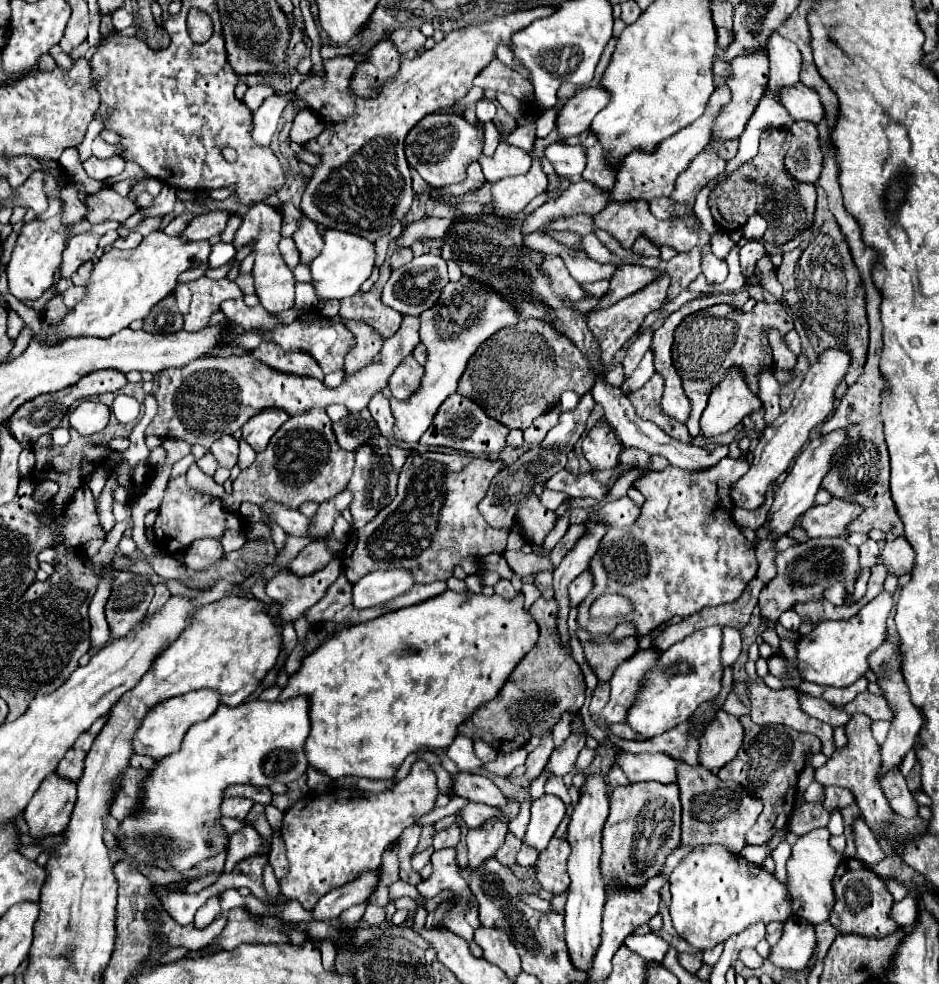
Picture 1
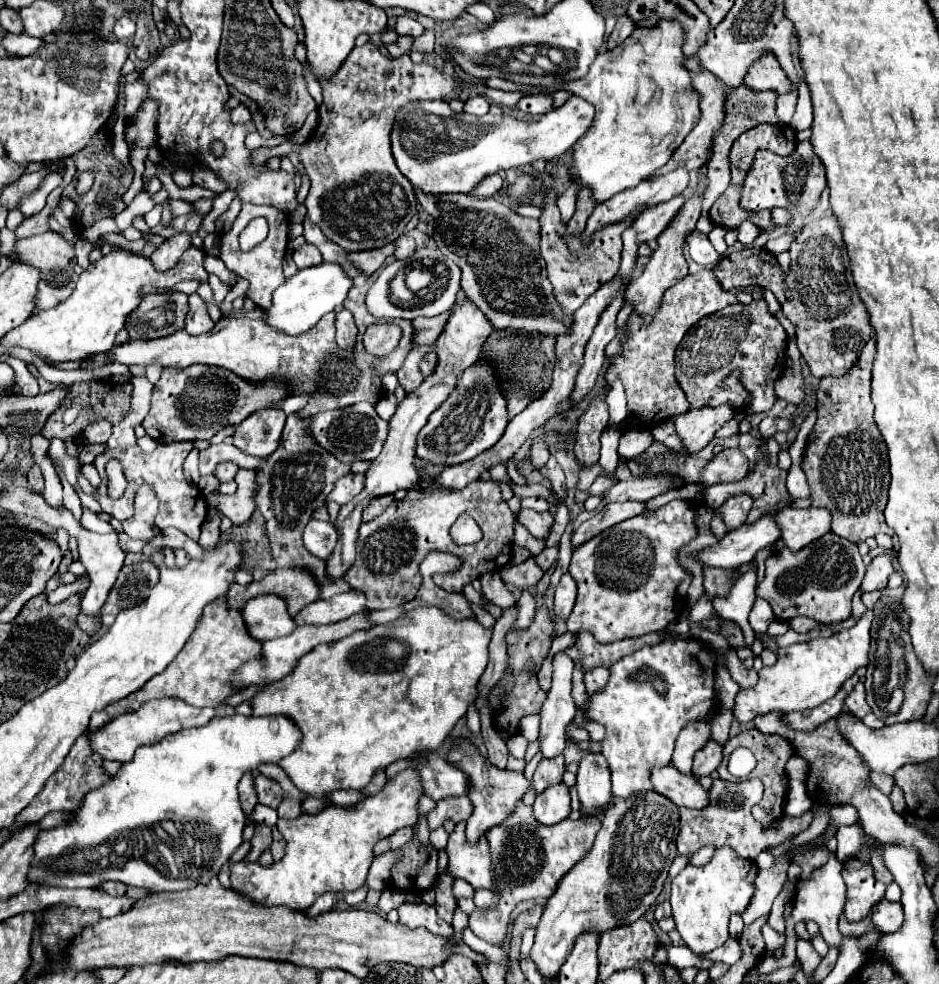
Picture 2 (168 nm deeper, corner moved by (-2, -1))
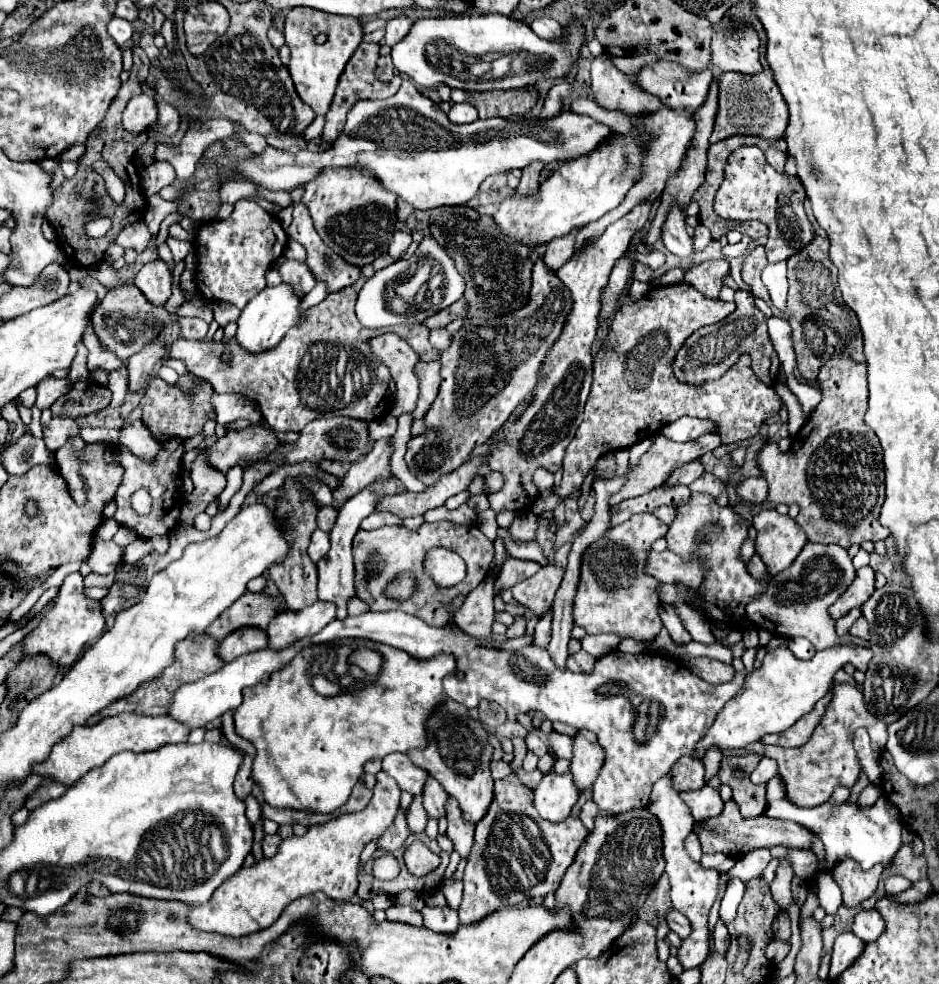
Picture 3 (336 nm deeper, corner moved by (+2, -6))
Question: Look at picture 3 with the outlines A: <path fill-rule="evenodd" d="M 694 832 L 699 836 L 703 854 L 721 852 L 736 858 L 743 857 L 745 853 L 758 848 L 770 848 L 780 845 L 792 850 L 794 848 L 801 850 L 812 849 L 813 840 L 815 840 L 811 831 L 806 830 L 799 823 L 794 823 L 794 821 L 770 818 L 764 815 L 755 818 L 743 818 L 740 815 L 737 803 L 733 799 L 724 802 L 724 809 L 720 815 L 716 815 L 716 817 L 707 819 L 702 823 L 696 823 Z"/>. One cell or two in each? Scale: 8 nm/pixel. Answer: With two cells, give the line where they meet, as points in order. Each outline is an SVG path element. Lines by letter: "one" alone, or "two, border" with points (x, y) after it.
A: one

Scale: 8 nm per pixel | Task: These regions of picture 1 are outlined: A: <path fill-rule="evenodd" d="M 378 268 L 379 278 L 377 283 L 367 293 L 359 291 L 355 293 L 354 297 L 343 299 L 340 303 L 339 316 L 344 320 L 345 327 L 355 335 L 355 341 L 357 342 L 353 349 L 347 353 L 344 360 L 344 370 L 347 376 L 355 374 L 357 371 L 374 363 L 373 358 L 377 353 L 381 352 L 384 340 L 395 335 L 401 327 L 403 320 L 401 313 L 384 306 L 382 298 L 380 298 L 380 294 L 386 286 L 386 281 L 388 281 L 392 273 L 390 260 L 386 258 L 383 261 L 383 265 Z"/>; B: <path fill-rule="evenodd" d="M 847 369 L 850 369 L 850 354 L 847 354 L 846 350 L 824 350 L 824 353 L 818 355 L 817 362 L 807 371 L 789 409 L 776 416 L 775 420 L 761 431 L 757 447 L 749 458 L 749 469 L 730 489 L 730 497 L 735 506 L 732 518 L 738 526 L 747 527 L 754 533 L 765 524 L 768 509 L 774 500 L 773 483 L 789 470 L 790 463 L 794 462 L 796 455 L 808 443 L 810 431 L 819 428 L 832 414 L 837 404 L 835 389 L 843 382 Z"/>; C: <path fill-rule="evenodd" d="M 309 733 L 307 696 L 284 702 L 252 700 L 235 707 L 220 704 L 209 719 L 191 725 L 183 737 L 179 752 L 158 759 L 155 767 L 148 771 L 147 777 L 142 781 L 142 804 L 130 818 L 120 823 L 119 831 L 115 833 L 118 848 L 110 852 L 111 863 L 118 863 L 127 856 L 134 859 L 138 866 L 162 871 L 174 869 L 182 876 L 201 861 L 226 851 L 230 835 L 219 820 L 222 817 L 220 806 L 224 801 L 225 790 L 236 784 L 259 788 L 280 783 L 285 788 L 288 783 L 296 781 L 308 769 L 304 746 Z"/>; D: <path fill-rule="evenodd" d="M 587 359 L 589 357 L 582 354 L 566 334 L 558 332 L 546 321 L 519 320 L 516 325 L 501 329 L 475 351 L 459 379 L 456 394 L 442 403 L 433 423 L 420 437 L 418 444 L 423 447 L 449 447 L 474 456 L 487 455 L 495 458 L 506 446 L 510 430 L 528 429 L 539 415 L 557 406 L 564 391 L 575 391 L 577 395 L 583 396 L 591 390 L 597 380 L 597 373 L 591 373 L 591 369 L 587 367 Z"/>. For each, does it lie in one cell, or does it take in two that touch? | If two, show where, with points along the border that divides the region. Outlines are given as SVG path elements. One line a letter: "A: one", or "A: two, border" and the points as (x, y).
A: two, border (344, 320), (354, 319), (366, 323), (384, 339)
B: two, border (772, 484), (764, 492), (764, 499), (758, 507), (754, 509), (735, 507)
C: one
D: two, border (456, 394), (458, 393), (475, 401), (489, 416), (504, 424), (509, 430)

